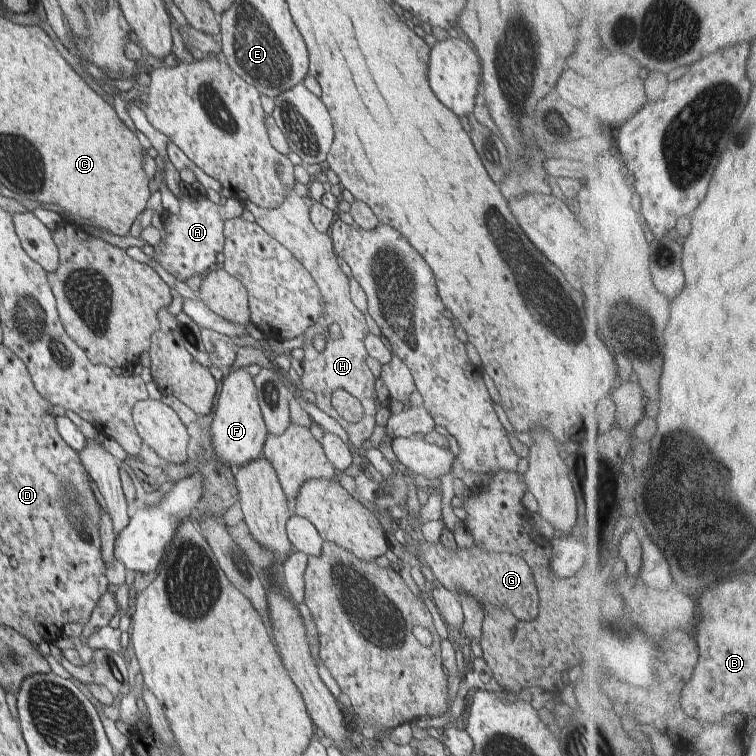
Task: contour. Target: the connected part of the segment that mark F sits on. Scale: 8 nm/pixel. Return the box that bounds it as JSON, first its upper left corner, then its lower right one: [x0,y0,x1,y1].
[210,369,267,466]

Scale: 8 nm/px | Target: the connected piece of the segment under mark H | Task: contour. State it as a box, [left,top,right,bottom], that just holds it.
[243,189,376,447]

